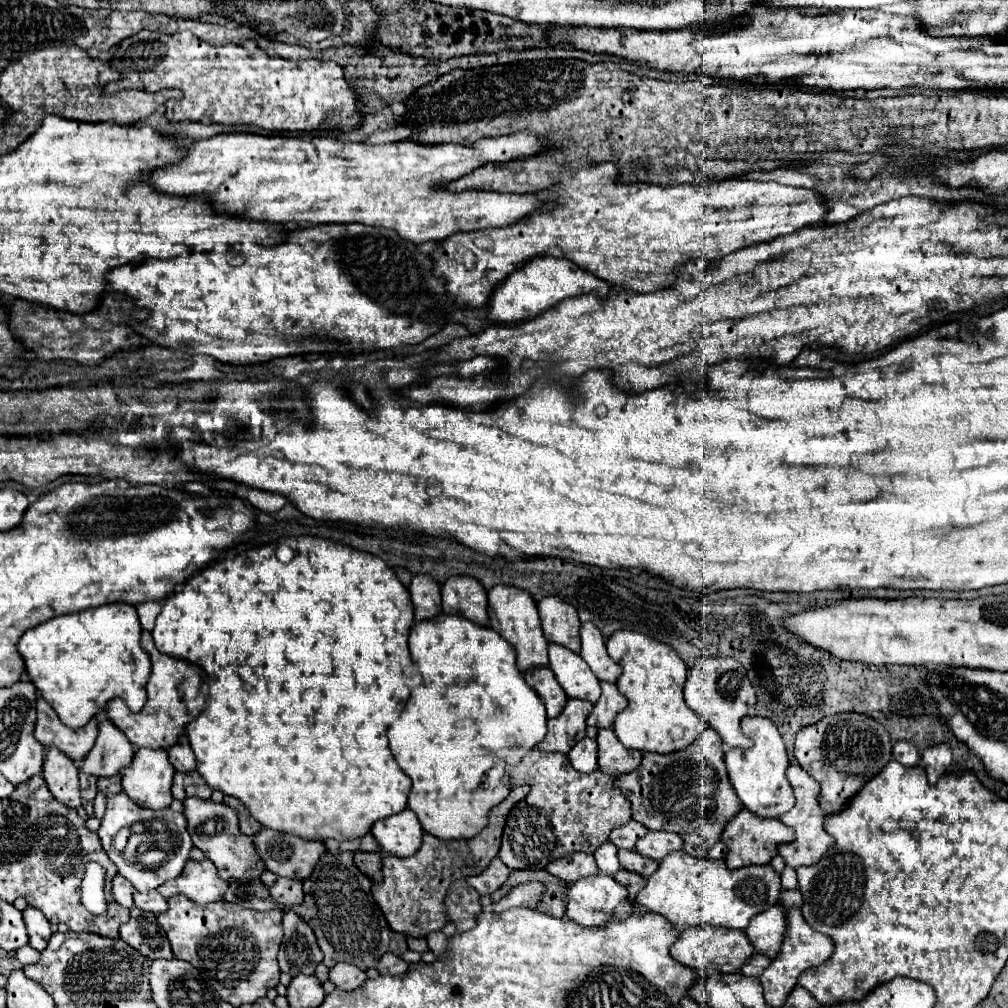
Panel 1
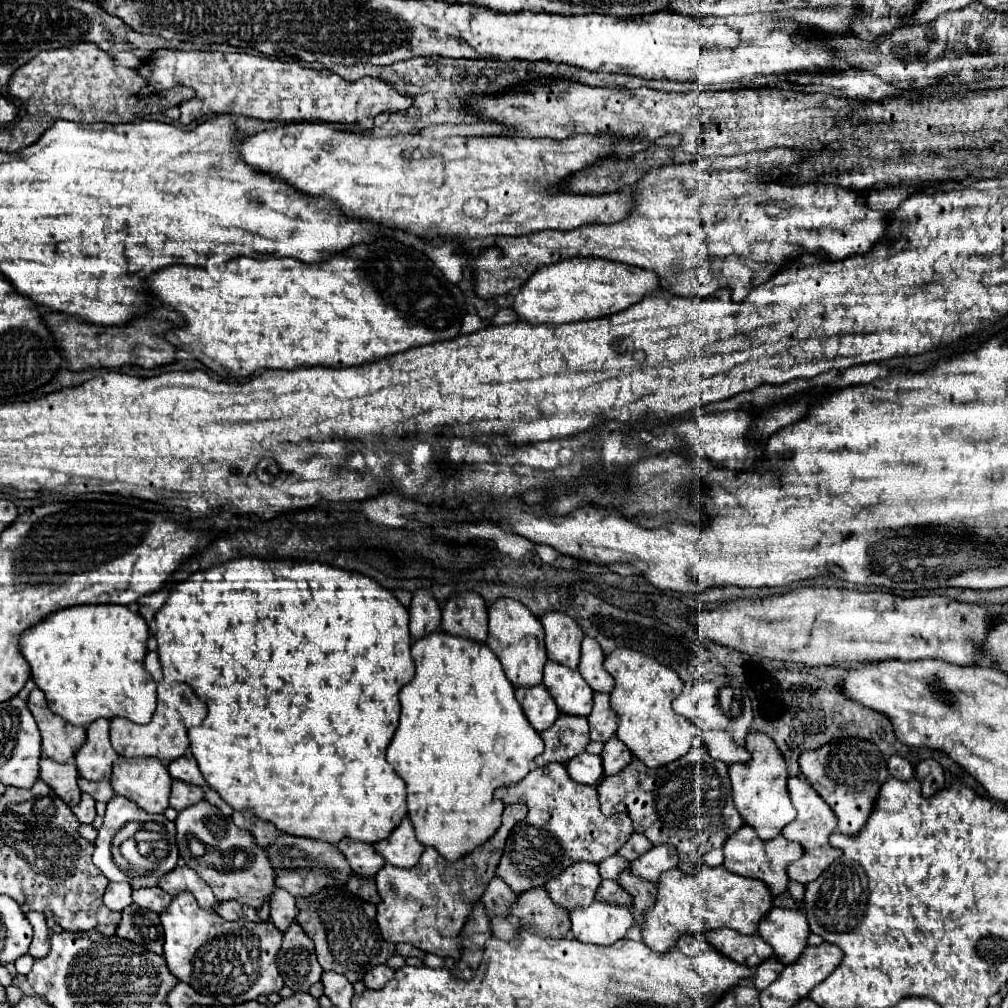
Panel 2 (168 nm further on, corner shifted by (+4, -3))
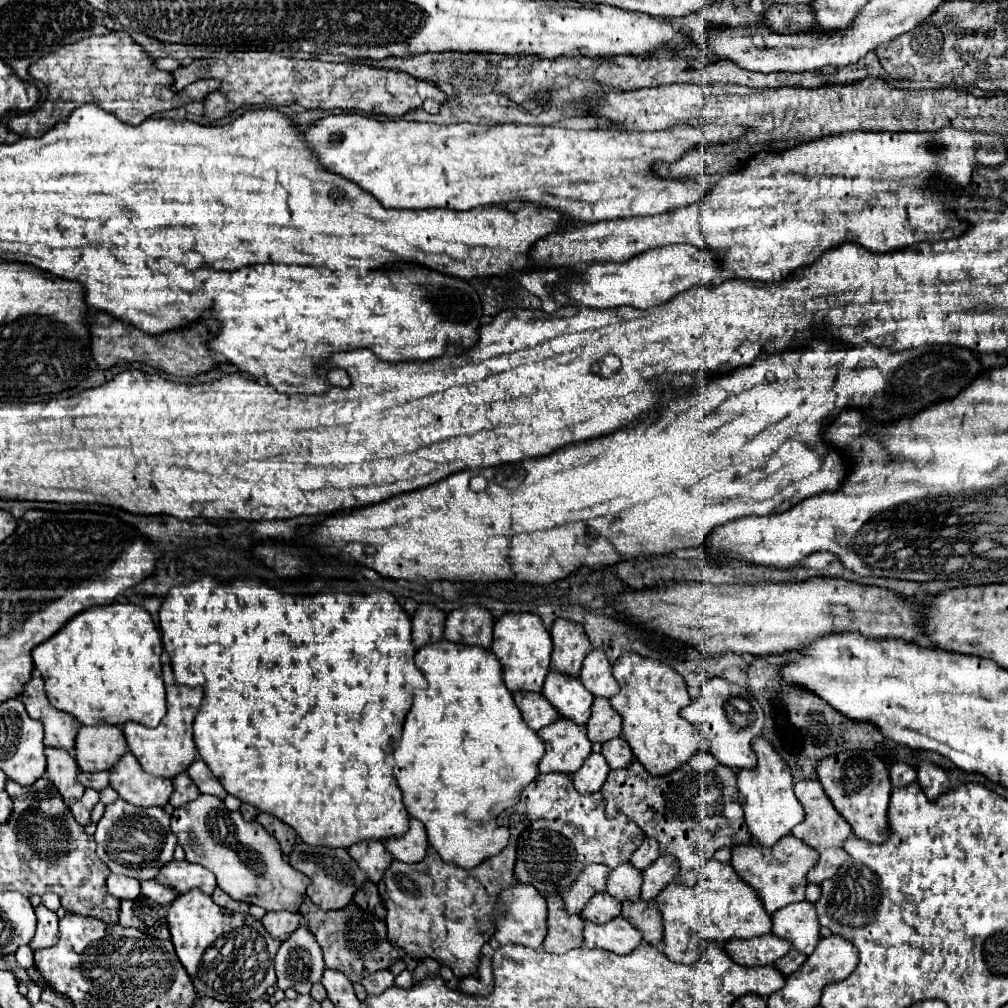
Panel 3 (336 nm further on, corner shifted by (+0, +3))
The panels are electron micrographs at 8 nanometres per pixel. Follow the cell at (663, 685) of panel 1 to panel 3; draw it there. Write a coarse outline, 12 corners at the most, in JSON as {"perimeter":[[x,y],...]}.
{"perimeter":[[624,653],[610,707],[634,757],[668,775],[700,733],[680,717],[686,683],[662,661]]}

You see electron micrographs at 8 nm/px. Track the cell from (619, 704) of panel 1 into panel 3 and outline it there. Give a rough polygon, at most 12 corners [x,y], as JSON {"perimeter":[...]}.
{"perimeter":[[596,697],[586,723],[592,743],[620,735],[622,719],[610,701]]}

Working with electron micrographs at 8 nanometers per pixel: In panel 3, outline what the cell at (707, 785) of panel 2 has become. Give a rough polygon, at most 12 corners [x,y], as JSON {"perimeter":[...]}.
{"perimeter":[[698,751],[668,777],[610,771],[626,815],[696,885],[720,847],[752,843],[736,773]]}

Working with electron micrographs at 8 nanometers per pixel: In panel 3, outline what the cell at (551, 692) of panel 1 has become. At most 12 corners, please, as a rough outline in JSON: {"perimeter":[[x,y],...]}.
{"perimeter":[[514,693],[524,721],[538,731],[558,719],[542,693]]}

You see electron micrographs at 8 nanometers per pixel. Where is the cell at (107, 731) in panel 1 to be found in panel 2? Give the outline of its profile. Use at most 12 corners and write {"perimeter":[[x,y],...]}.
{"perimeter":[[110,721],[86,729],[76,751],[80,777],[110,779],[118,753],[110,745]]}

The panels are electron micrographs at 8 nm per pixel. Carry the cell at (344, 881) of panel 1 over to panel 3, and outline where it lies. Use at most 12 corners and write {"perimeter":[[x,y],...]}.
{"perimeter":[[350,903],[300,913],[324,967],[352,983],[402,959],[384,921]]}

